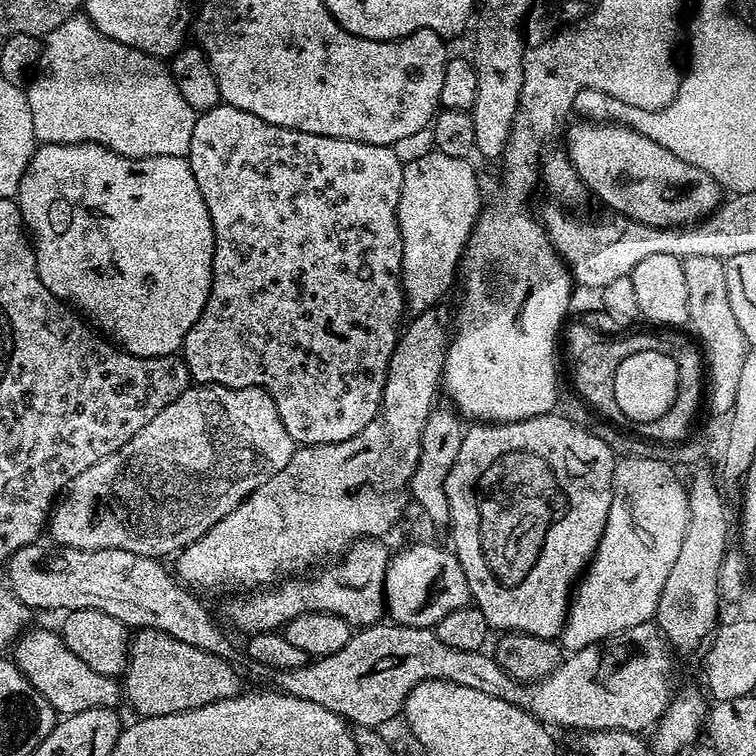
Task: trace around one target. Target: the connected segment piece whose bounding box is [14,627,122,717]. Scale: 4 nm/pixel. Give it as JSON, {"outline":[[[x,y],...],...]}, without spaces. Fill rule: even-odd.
{"outline":[[[34,628],[15,641],[14,663],[16,669],[36,687],[38,694],[42,694],[46,702],[50,702],[57,714],[66,717],[82,714],[82,710],[121,707],[122,688],[113,677],[90,670],[90,666],[86,666],[86,662],[82,662],[82,658],[78,658],[78,654],[74,654],[66,646],[59,631]]]}

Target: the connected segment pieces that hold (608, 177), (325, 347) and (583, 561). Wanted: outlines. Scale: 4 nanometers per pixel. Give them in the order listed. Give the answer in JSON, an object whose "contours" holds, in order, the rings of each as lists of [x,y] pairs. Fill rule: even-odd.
{"contours":[[[[576,122],[571,128],[566,132],[569,162],[578,170],[578,178],[582,178],[589,193],[612,208],[608,210],[615,215],[655,228],[682,228],[705,220],[720,207],[722,189],[717,180],[706,170],[682,162],[666,146],[658,146],[658,142],[624,124],[596,122],[585,126]]],[[[221,102],[215,108],[197,115],[186,159],[194,174],[194,182],[198,182],[198,190],[202,190],[214,230],[210,294],[198,322],[190,326],[182,349],[182,359],[188,367],[189,377],[196,384],[266,390],[270,398],[274,398],[274,406],[278,406],[278,418],[282,418],[282,426],[286,426],[286,434],[290,434],[293,445],[337,444],[346,442],[346,438],[354,438],[354,434],[370,426],[381,410],[388,363],[402,331],[400,315],[406,312],[404,290],[400,282],[402,234],[398,230],[396,213],[398,198],[402,194],[404,165],[398,160],[398,155],[386,144],[354,142],[274,126],[246,110],[238,110]]],[[[559,414],[535,416],[519,420],[513,424],[473,423],[465,431],[462,446],[458,446],[458,458],[454,458],[454,466],[446,478],[446,498],[450,502],[450,529],[452,528],[452,544],[458,562],[466,574],[466,582],[472,591],[475,607],[486,614],[489,629],[501,628],[501,633],[525,632],[538,638],[556,640],[564,631],[568,620],[568,605],[574,592],[574,585],[581,579],[582,573],[591,565],[596,547],[600,545],[602,534],[606,530],[606,518],[610,514],[612,501],[612,475],[616,469],[617,457],[614,449],[592,431],[579,428]]]]}

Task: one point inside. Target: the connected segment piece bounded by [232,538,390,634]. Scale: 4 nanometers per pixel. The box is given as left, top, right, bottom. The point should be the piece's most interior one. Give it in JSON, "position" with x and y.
{"position":[353,589]}

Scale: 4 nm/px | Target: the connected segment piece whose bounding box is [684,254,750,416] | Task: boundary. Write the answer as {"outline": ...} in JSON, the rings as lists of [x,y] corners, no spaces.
{"outline":[[[698,254],[684,261],[684,269],[688,298],[687,327],[692,328],[691,335],[698,341],[706,361],[706,416],[732,416],[742,365],[750,354],[750,345],[730,306],[724,261]]]}

